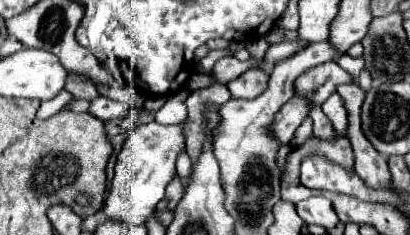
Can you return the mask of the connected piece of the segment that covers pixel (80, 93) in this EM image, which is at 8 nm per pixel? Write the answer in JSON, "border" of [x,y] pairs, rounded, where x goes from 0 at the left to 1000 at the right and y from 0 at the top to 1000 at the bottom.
{"border":[[[166,328],[166,353],[156,362],[176,404],[180,404],[180,421],[176,421],[176,438],[185,438],[185,430],[195,430],[195,421],[210,421],[215,438],[220,430],[229,430],[229,413],[239,413],[244,396],[229,379],[229,362],[220,370],[215,353],[200,353],[195,336],[185,336],[185,328]]]}

